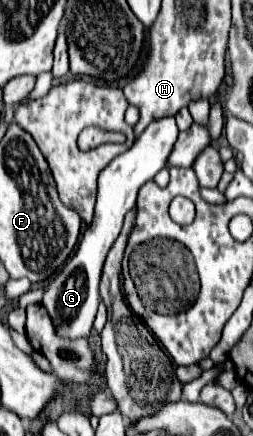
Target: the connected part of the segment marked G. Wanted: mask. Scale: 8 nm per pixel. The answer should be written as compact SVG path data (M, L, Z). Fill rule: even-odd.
M162 118L150 124L142 136L120 156L116 156L98 176L98 196L96 196L96 210L94 210L94 220L86 228L76 254L64 264L60 274L44 286L44 298L42 306L48 310L56 334L62 338L88 338L96 310L100 304L100 292L98 292L98 282L102 274L102 266L106 260L106 254L114 240L118 238L118 232L122 230L124 216L130 208L136 206L136 196L138 190L144 182L152 180L158 170L166 166L166 156L170 156L170 148L174 148L174 140L178 138L178 128L176 120Z

